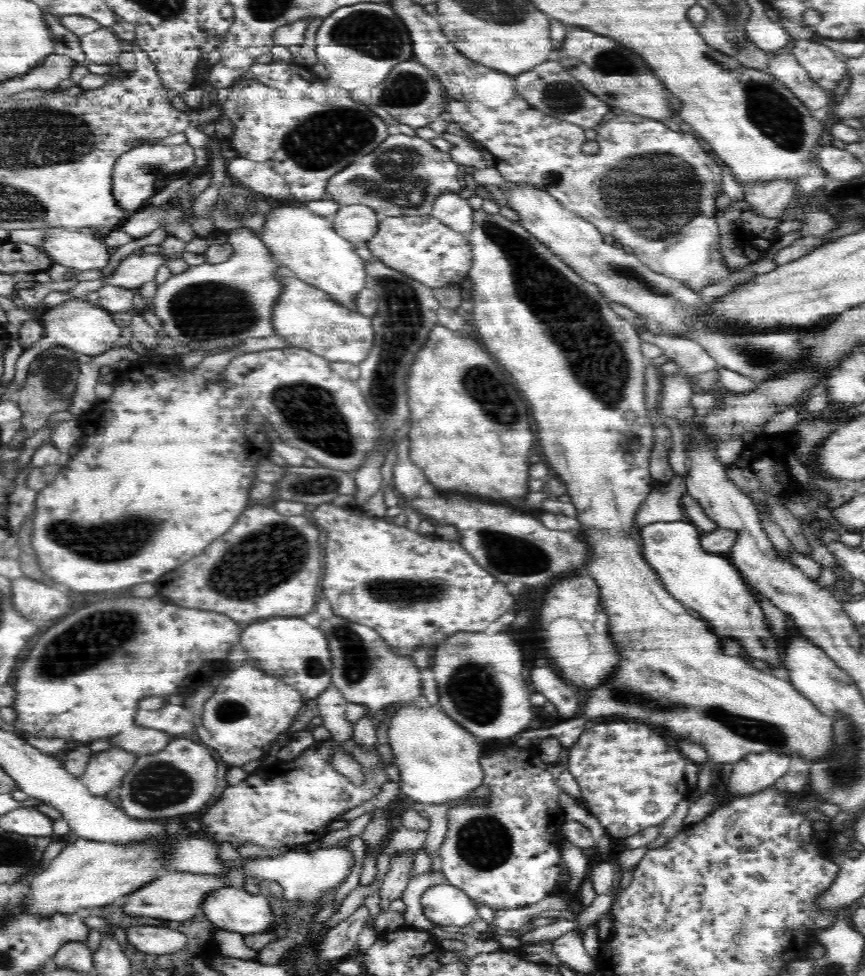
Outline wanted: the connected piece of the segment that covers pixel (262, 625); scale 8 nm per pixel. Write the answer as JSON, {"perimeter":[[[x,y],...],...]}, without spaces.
{"perimeter":[[[272,618],[250,623],[242,632],[239,644],[264,673],[292,686],[306,701],[317,700],[332,686],[331,646],[323,630],[314,628],[312,622],[306,624],[302,618]]]}

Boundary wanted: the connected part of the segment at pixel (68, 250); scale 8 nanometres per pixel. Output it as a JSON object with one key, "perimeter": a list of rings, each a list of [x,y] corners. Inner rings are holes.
{"perimeter":[[[60,229],[56,232],[44,230],[46,236],[41,249],[61,266],[76,269],[78,272],[102,270],[107,266],[107,253],[104,238],[97,234],[82,233],[79,229]]]}

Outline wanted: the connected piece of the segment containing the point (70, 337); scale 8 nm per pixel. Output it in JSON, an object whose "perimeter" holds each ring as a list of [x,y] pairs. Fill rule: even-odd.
{"perimeter":[[[69,299],[48,309],[48,312],[40,321],[43,326],[43,337],[35,342],[28,350],[17,359],[15,364],[14,384],[19,386],[19,390],[25,385],[28,373],[28,366],[43,350],[53,347],[54,345],[62,345],[72,349],[77,354],[86,354],[98,356],[104,354],[108,350],[112,350],[115,345],[118,345],[118,340],[121,337],[120,326],[110,317],[110,312],[92,302],[83,301],[83,299]]]}

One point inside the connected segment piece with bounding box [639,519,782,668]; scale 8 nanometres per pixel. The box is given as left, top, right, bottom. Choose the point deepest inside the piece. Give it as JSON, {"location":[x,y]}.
{"location":[709,583]}

